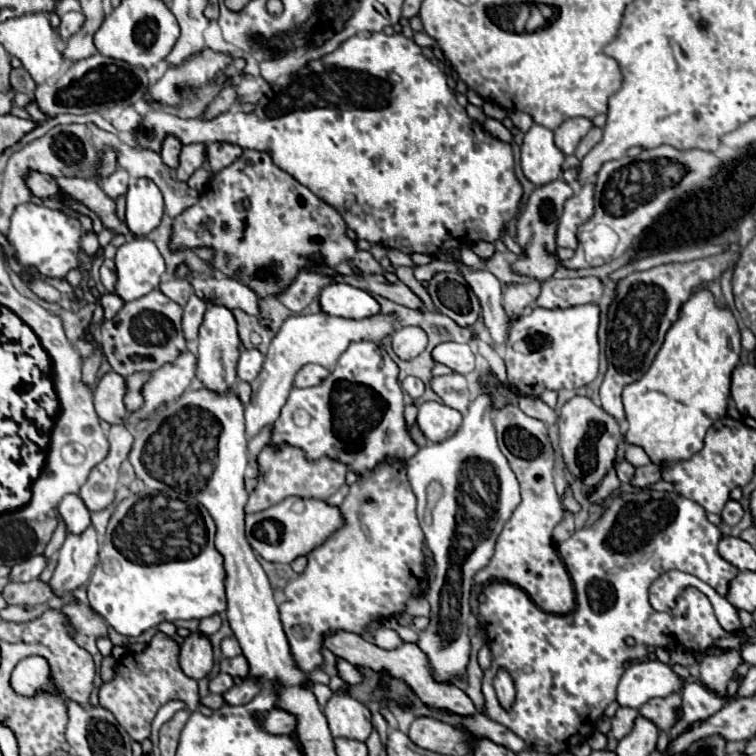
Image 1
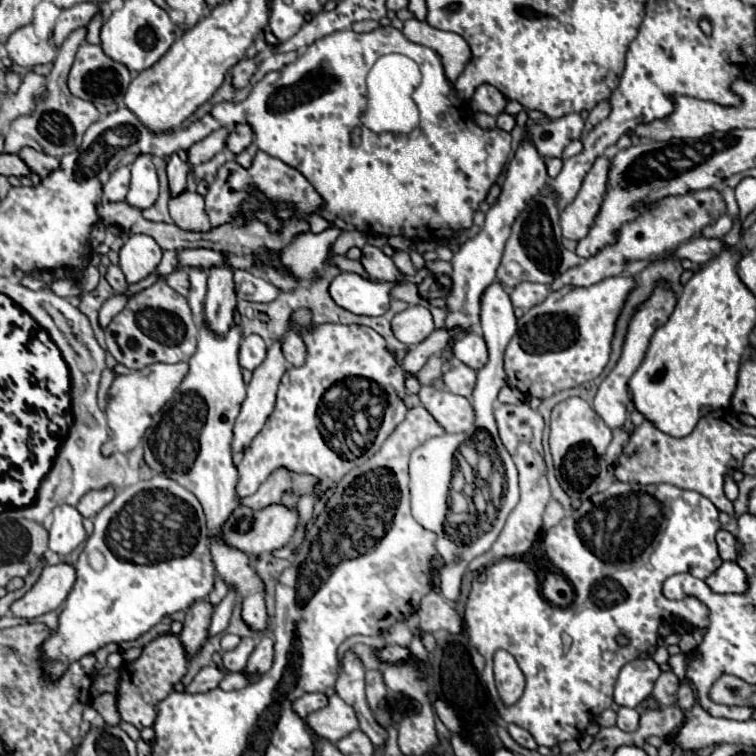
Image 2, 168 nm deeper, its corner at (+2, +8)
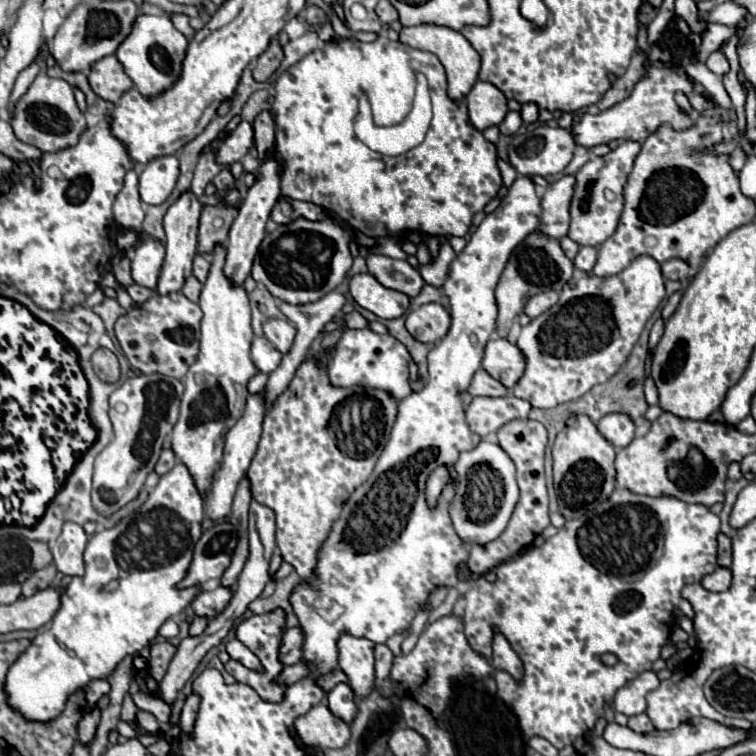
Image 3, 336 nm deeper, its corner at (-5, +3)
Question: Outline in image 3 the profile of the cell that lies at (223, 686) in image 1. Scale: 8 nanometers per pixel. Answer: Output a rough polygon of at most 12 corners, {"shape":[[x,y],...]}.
{"shape":[[190,694],[180,714],[180,730],[190,734],[200,696]]}

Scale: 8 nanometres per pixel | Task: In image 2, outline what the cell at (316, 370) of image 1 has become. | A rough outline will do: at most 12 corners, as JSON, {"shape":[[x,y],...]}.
{"shape":[[295,329],[279,337],[289,365],[305,363],[305,343]]}

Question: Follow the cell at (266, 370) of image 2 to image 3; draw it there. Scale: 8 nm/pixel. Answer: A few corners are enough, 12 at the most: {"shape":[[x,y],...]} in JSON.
{"shape":[[266,392],[250,394],[226,434],[206,516],[222,522],[256,452]]}

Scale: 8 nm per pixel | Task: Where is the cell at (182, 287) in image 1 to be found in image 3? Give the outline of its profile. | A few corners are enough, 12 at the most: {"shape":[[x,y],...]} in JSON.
{"shape":[[194,276],[184,282],[182,294],[198,302],[202,284]]}

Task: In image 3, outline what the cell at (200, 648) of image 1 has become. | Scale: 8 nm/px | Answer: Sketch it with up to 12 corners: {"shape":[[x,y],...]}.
{"shape":[[218,586],[192,602],[196,616],[212,620],[228,606],[232,590]]}

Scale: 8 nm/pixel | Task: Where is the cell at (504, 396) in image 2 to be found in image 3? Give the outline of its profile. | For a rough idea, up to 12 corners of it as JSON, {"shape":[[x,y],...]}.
{"shape":[[490,340],[482,368],[508,390],[524,372],[522,352]]}

